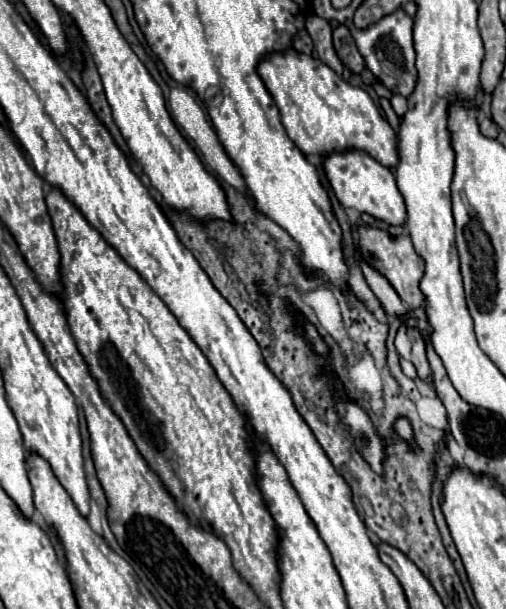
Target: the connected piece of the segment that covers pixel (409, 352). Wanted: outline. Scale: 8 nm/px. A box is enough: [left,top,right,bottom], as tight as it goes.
[396,323,430,379]

